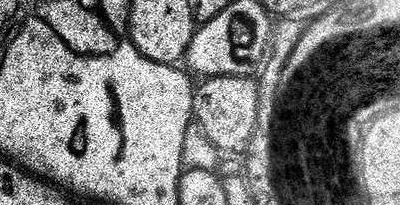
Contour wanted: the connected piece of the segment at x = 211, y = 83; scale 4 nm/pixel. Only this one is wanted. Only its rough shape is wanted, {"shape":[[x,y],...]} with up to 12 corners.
{"shape":[[203,78],[193,122],[220,155],[242,155],[259,127],[258,81]]}

